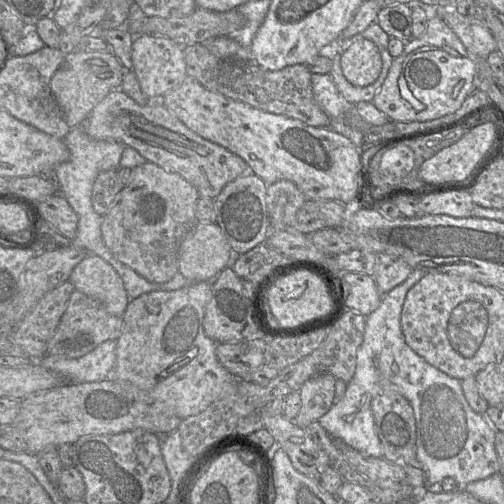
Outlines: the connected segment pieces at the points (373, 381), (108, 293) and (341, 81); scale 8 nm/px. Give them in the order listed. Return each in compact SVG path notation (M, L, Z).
M413 270L403 283L384 294L379 307L366 316L363 341L356 355L355 373L348 383L336 379L334 404L318 422L333 439L341 440L365 456L383 457L371 400L378 393L379 381L389 379L413 408L416 460L425 474L426 487L438 488L446 477L453 478L459 486L465 486L500 472L495 449L497 431L485 415L476 413L469 406L460 380L428 364L405 342L400 320L404 300L409 289L424 274L421 270Z
M88 254L73 268L69 281L74 289L98 300L109 314L118 317L124 314L130 299L123 281L101 257Z
M341 53L335 56L332 69L329 73L338 91L352 105L356 105L360 102L372 102L387 76L379 76L372 85L366 87L353 86L346 80L342 73L340 66L341 56Z

